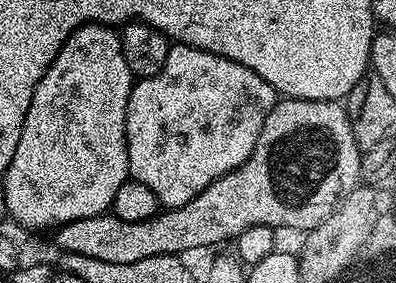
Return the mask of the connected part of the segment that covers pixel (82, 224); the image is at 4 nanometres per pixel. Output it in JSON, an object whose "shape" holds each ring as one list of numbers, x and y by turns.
{"shape":[[284,97,270,109,248,162,202,189,186,205,161,210,146,221,122,221,111,213,70,221,55,228,55,246,68,255,130,265,146,257,179,256,184,253,180,251,229,242,254,225,289,226,307,233,330,218,344,196,361,182,361,156,343,102]]}

